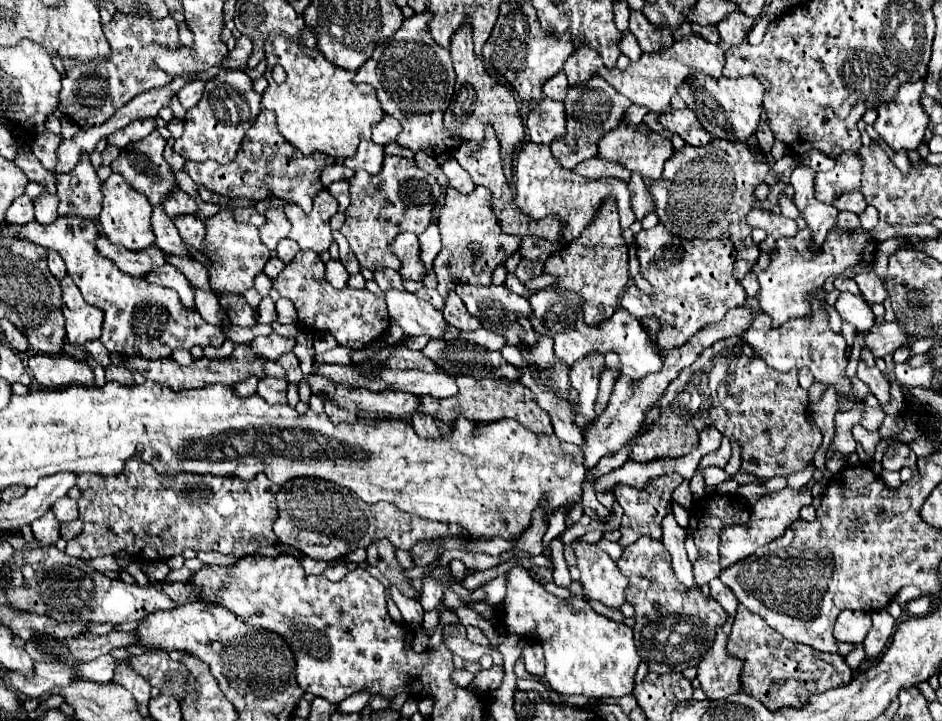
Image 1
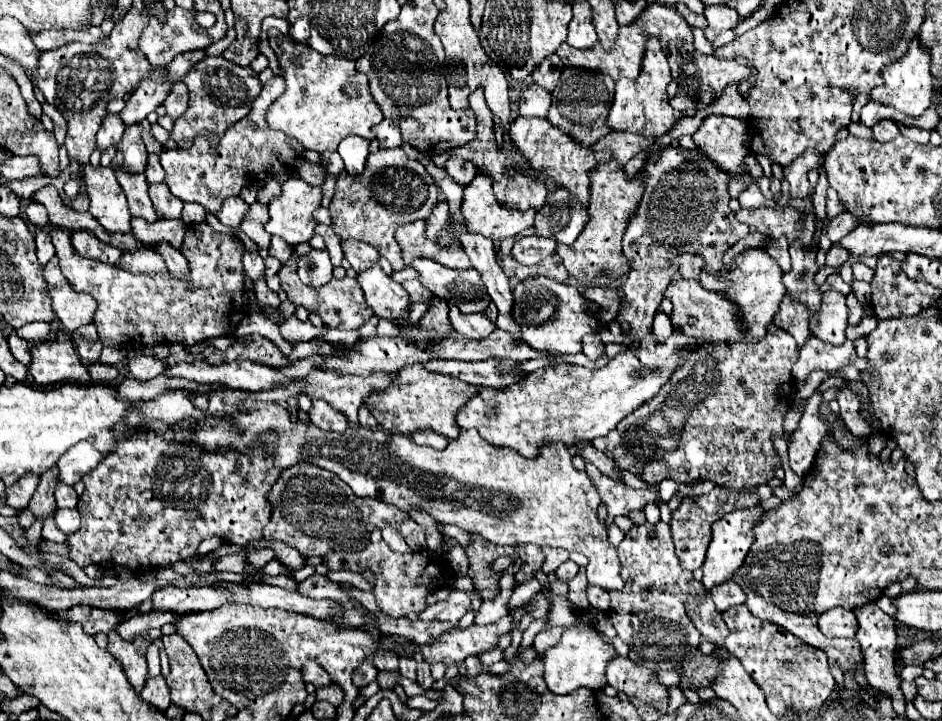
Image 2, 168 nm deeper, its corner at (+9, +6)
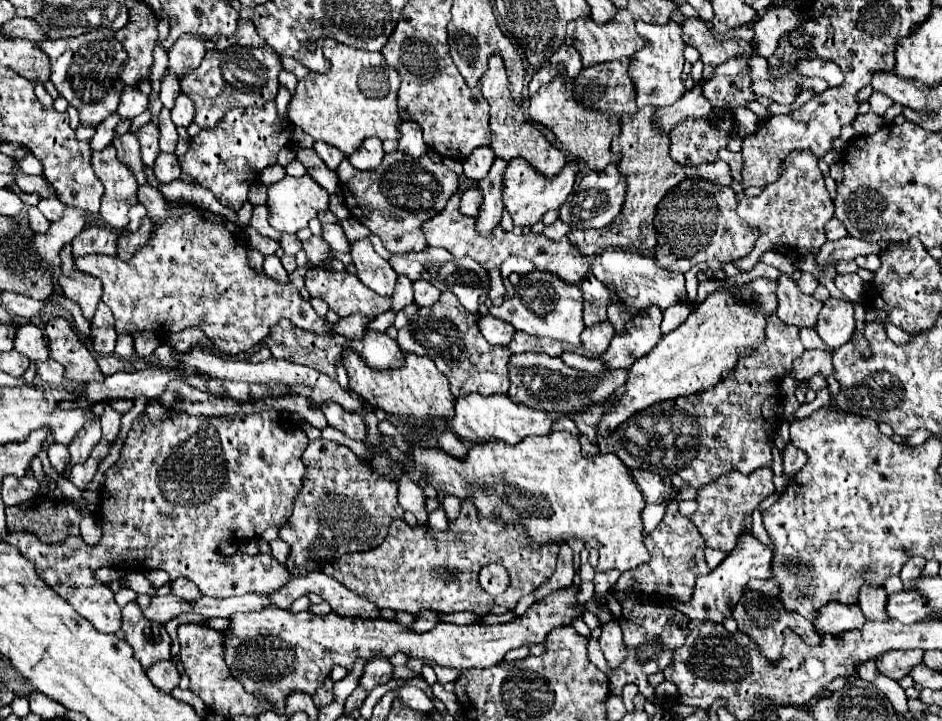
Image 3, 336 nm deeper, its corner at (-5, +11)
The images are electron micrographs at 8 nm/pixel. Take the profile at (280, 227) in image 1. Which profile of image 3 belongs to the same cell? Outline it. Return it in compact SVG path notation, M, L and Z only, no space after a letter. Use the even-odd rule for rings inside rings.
M266 205L254 207L254 215L252 215L250 225L252 225L260 235L266 235L266 237L270 237L270 239L274 239L274 241L280 241L280 233L268 223L268 209L266 209Z

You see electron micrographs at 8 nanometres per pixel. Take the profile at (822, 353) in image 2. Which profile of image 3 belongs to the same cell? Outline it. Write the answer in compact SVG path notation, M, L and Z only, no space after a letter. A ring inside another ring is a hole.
M812 327L800 329L800 341L802 341L804 349L824 349L826 347L826 345L822 345L822 341L818 341L818 335Z

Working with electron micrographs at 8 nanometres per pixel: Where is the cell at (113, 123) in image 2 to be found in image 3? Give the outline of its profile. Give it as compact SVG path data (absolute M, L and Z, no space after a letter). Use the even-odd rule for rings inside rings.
M126 85L126 87L122 89L120 105L118 105L118 113L120 113L120 117L134 119L134 117L140 115L146 107L148 107L148 97L146 97L144 93L140 93L138 87Z

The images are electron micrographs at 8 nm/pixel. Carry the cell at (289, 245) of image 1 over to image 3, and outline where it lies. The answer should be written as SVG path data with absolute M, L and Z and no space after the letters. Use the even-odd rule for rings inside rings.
M282 235L280 245L282 245L284 253L288 253L288 255L296 255L302 249L302 241L296 235Z

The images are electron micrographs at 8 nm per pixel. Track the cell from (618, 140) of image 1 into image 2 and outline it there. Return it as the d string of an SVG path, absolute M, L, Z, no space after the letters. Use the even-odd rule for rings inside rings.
M648 38L640 78L636 78L636 82L620 80L616 84L616 94L614 94L612 108L610 108L610 114L608 114L608 120L606 120L610 132L632 132L632 134L646 136L646 138L666 136L674 128L676 120L680 120L684 116L682 112L674 110L668 102L666 88L668 88L670 80L672 80L672 76L670 76L668 60L666 60L666 54L660 48L660 42L656 38Z

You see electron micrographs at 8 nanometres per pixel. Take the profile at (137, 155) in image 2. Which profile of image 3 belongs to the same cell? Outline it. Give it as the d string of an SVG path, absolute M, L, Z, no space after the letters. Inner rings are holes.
M146 123L142 125L136 133L138 143L140 143L140 155L142 155L142 163L152 167L156 157L158 157L158 127L154 123Z

